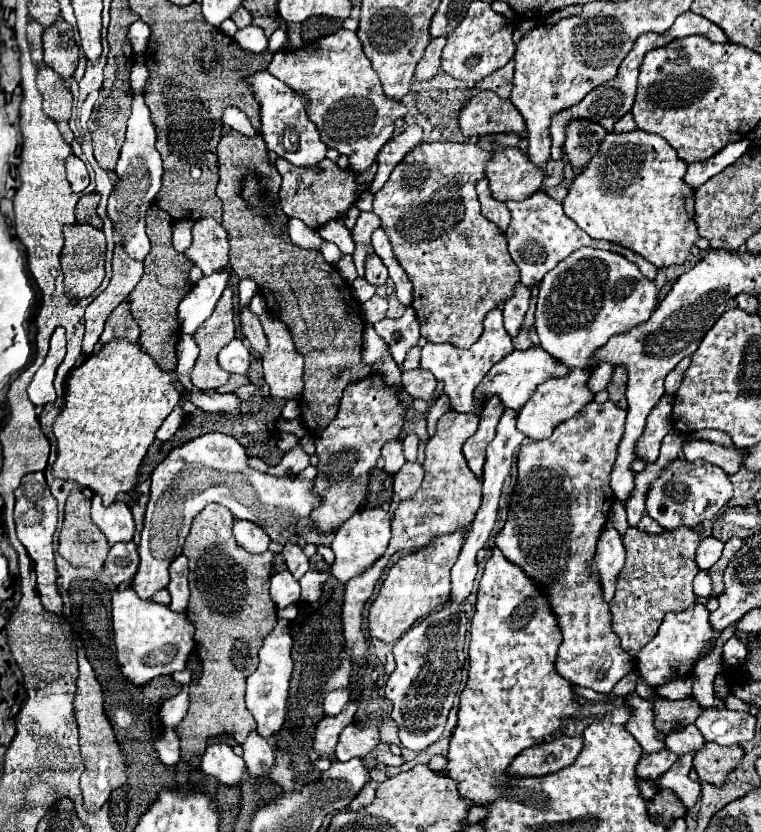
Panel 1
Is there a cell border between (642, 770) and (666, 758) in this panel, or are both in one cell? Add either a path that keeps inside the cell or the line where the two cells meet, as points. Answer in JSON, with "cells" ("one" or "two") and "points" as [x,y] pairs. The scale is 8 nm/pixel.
{"cells":"one","points":[[661,768]]}

